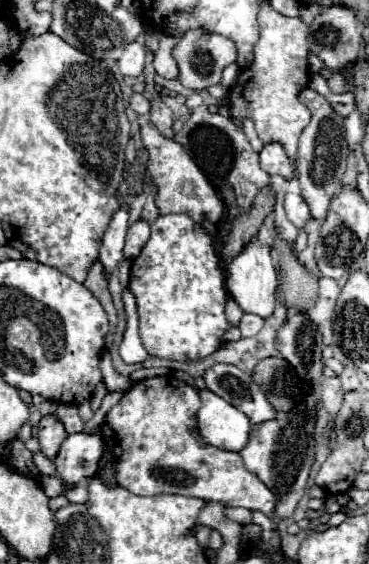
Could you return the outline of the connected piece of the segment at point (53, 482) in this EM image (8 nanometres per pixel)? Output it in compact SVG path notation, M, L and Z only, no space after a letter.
M40 477L40 485L48 497L58 497L64 493L64 483L60 477Z

